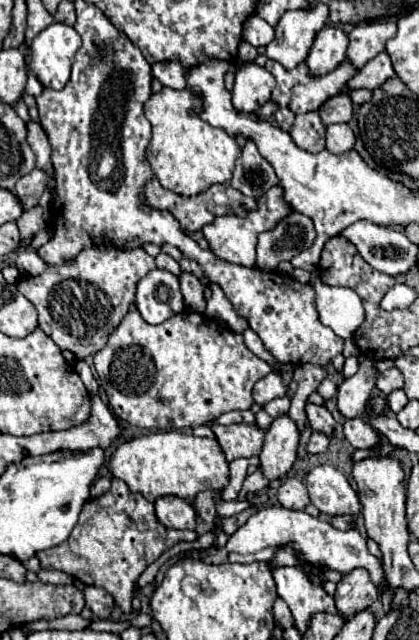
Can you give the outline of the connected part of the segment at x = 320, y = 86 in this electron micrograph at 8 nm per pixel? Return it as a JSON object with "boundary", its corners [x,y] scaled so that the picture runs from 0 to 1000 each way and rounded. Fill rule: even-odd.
{"boundary":[[[640,94],[635,109],[659,122],[659,138],[649,144],[649,156],[668,166],[687,166],[702,178],[726,178],[726,175],[759,172],[788,150],[797,150],[807,144],[831,144],[826,131],[831,131],[835,119],[845,119],[845,113],[850,113],[850,106],[831,94],[816,97],[797,113],[788,113],[768,122],[745,122],[730,109],[730,100],[711,100],[711,106],[702,106],[702,109],[678,109],[663,97]]]}

